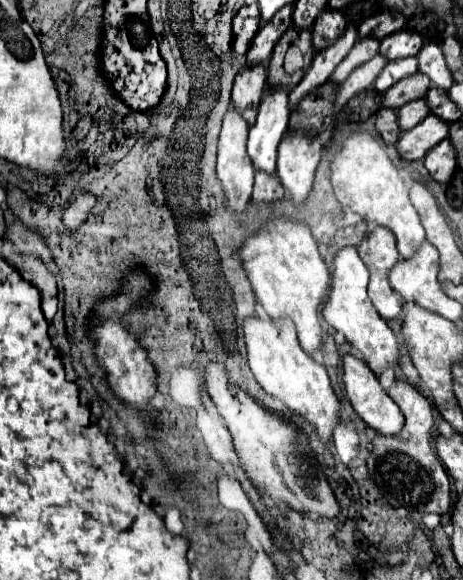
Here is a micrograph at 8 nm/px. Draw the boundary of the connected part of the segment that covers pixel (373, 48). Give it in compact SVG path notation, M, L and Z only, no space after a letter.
M359 38L355 42L355 46L351 48L351 52L341 60L341 64L335 68L335 72L331 74L331 80L341 84L345 82L345 78L363 62L371 60L375 54L379 52L379 40L375 38Z

